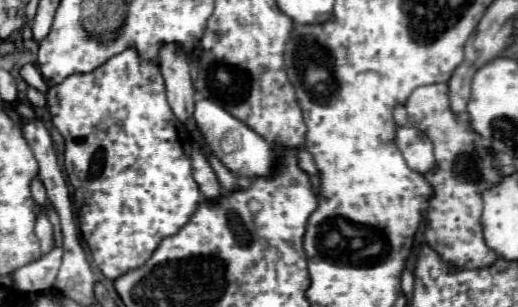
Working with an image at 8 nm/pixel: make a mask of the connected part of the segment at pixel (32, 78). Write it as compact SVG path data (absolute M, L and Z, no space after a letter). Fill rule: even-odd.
M26 64L26 66L20 70L20 76L22 76L22 78L24 78L32 88L40 90L42 94L46 94L46 92L50 90L50 84L42 78L42 74L38 72L38 68L32 66L32 64Z

